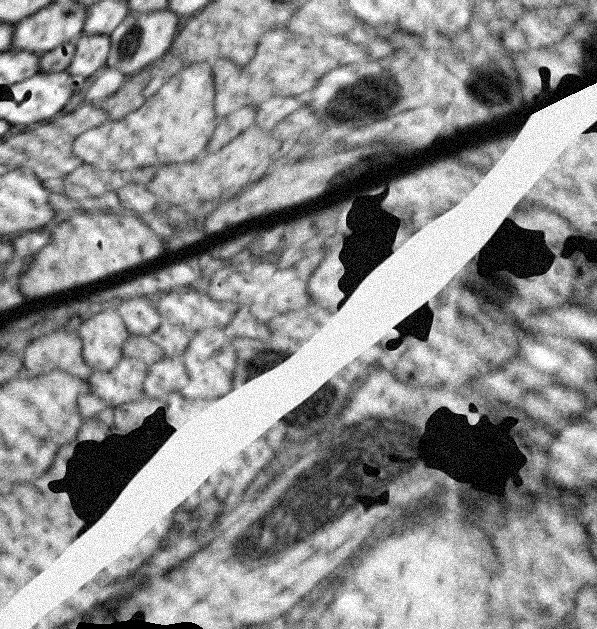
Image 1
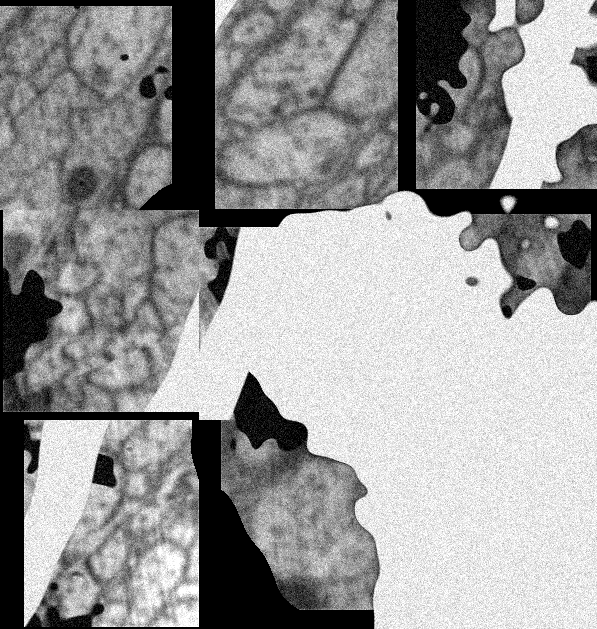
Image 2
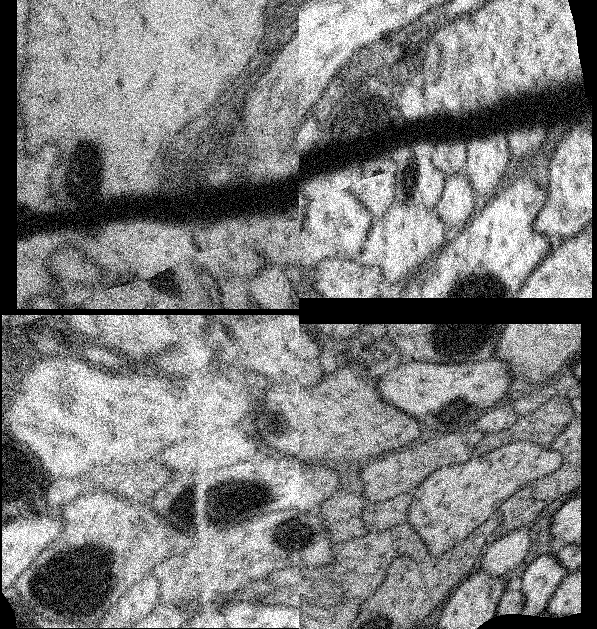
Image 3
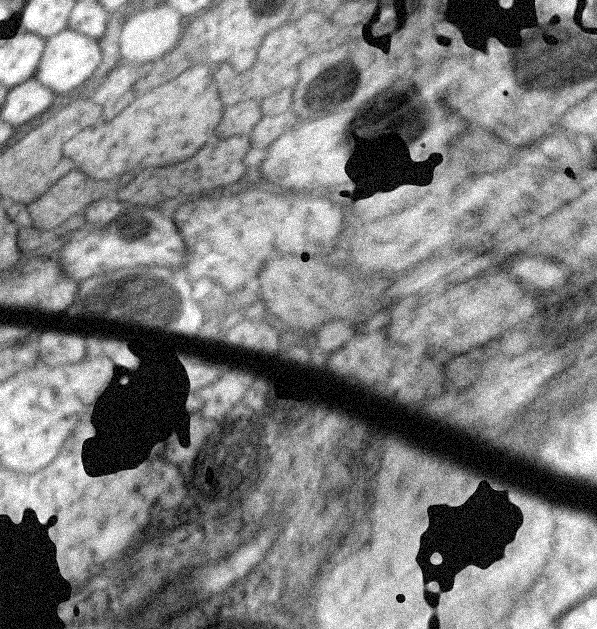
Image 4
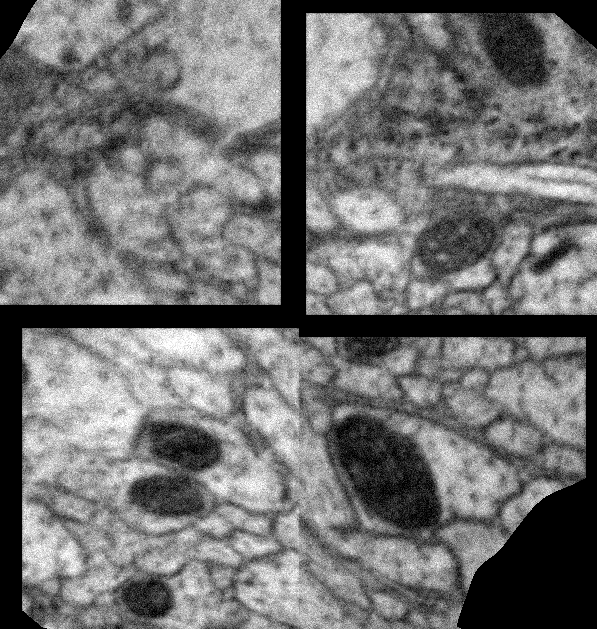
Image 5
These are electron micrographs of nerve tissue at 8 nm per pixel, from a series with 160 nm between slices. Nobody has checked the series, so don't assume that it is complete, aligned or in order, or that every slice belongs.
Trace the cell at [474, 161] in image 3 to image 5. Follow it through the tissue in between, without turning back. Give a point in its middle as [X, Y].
[464, 399]

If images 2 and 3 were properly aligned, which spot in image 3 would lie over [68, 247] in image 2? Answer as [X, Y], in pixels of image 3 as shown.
[411, 66]

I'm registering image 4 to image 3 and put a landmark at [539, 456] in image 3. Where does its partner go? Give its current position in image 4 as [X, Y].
[86, 156]

